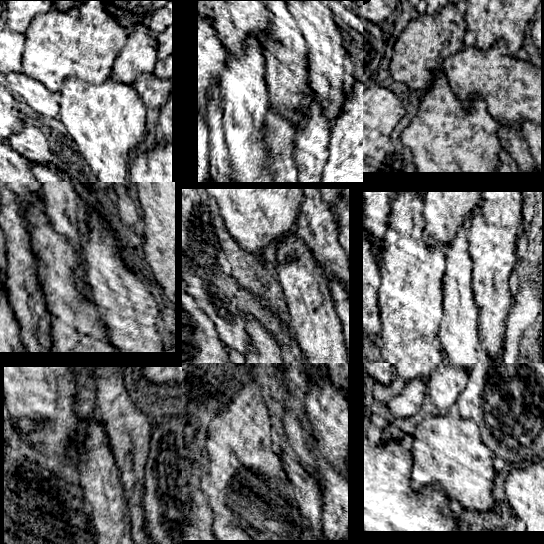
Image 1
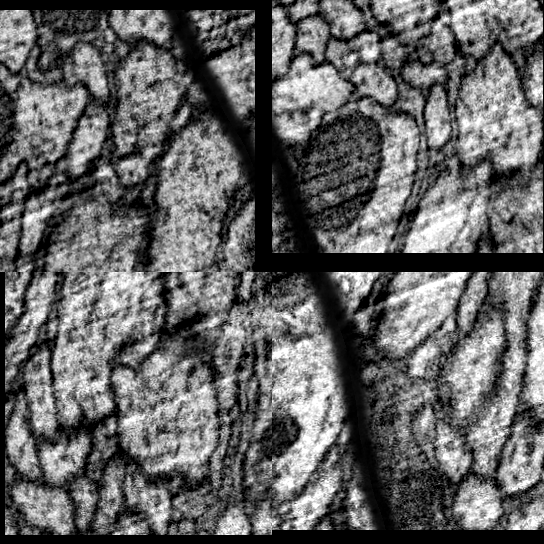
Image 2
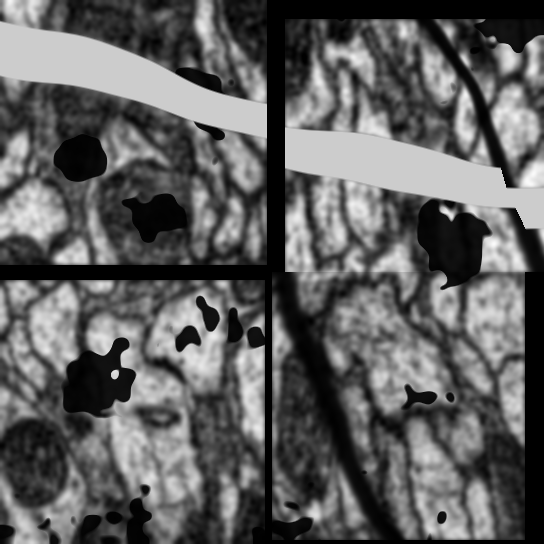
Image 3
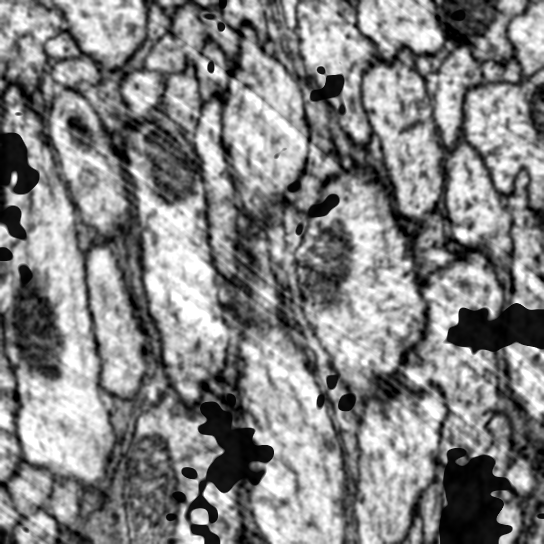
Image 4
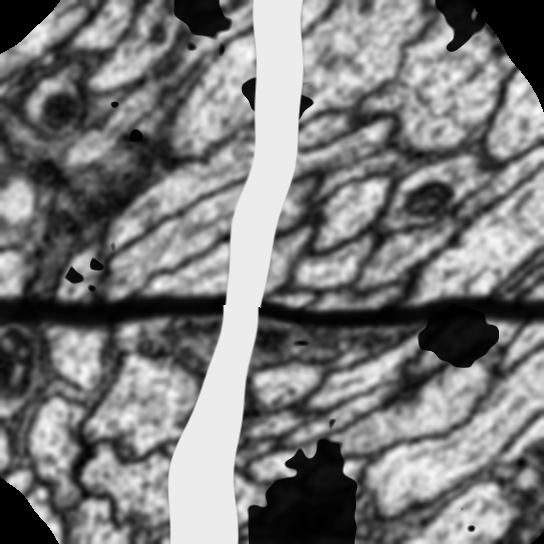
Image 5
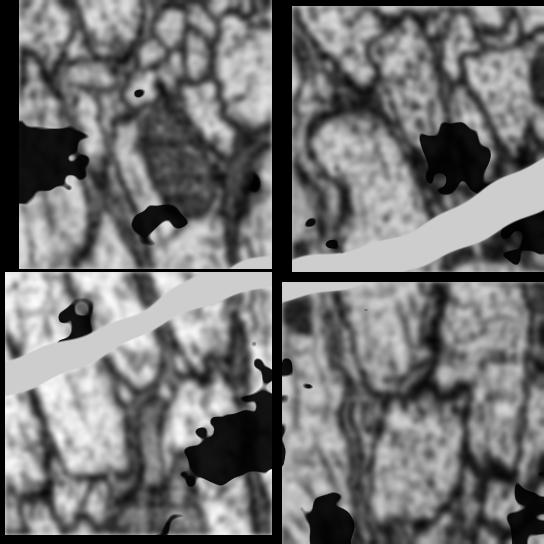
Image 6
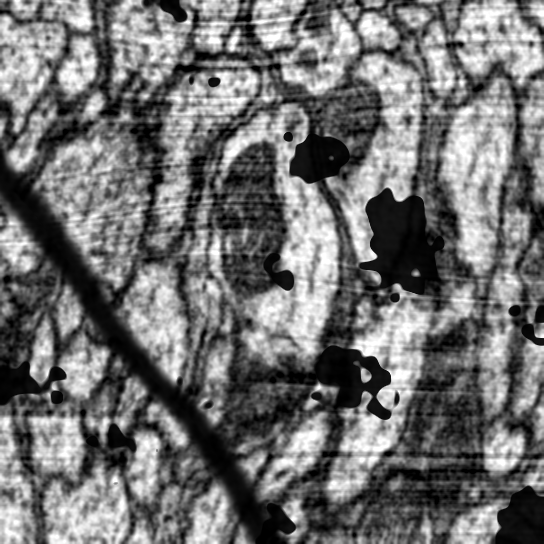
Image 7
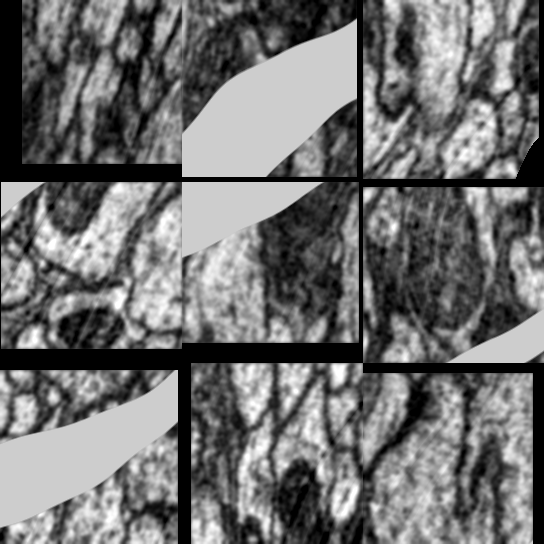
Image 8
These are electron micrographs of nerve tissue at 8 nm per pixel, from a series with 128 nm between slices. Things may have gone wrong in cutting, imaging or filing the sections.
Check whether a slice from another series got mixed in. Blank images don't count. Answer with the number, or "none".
none

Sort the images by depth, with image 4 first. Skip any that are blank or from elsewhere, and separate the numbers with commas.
4, 6, 2, 7, 8, 3, 1, 5

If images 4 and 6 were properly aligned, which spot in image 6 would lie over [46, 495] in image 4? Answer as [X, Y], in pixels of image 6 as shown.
[90, 530]

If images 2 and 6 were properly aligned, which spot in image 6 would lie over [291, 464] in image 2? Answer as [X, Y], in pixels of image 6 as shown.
[292, 482]

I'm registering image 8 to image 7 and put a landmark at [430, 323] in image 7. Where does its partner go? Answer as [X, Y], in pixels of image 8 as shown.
[255, 282]

